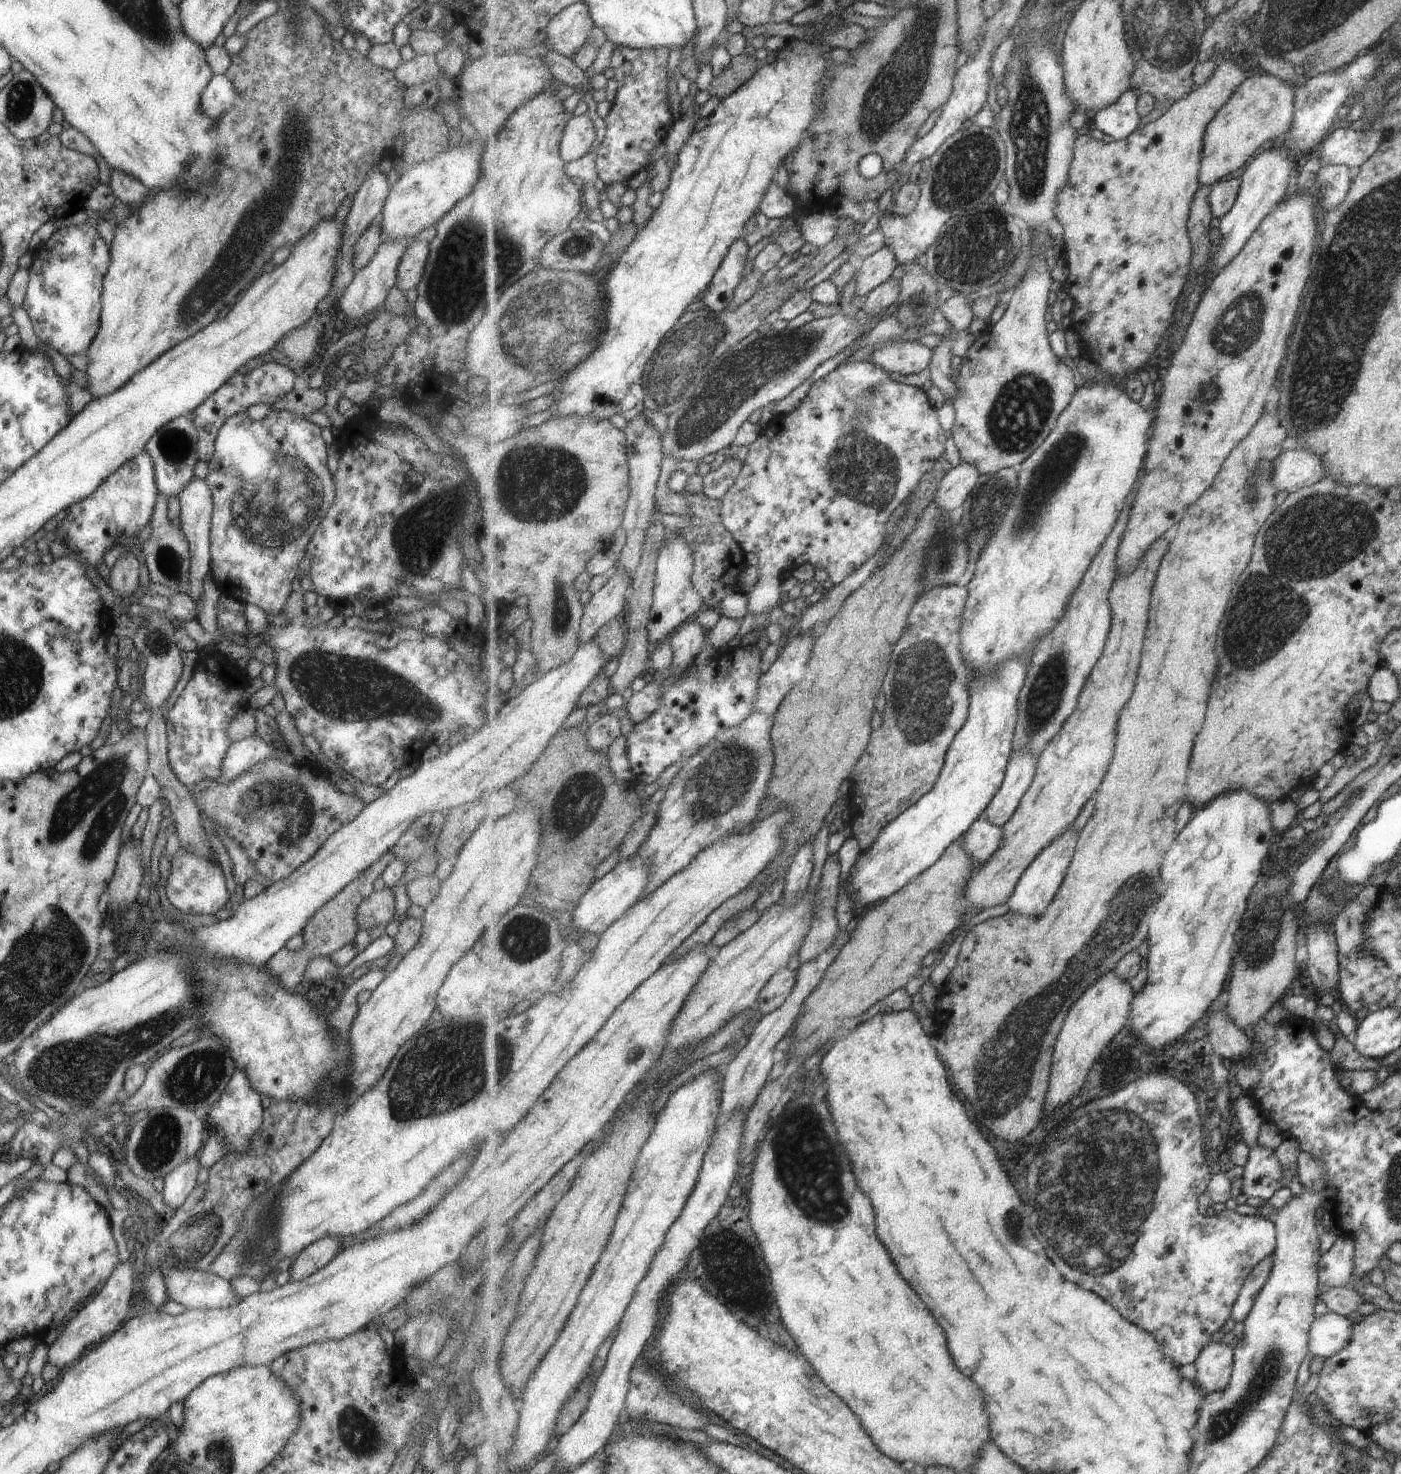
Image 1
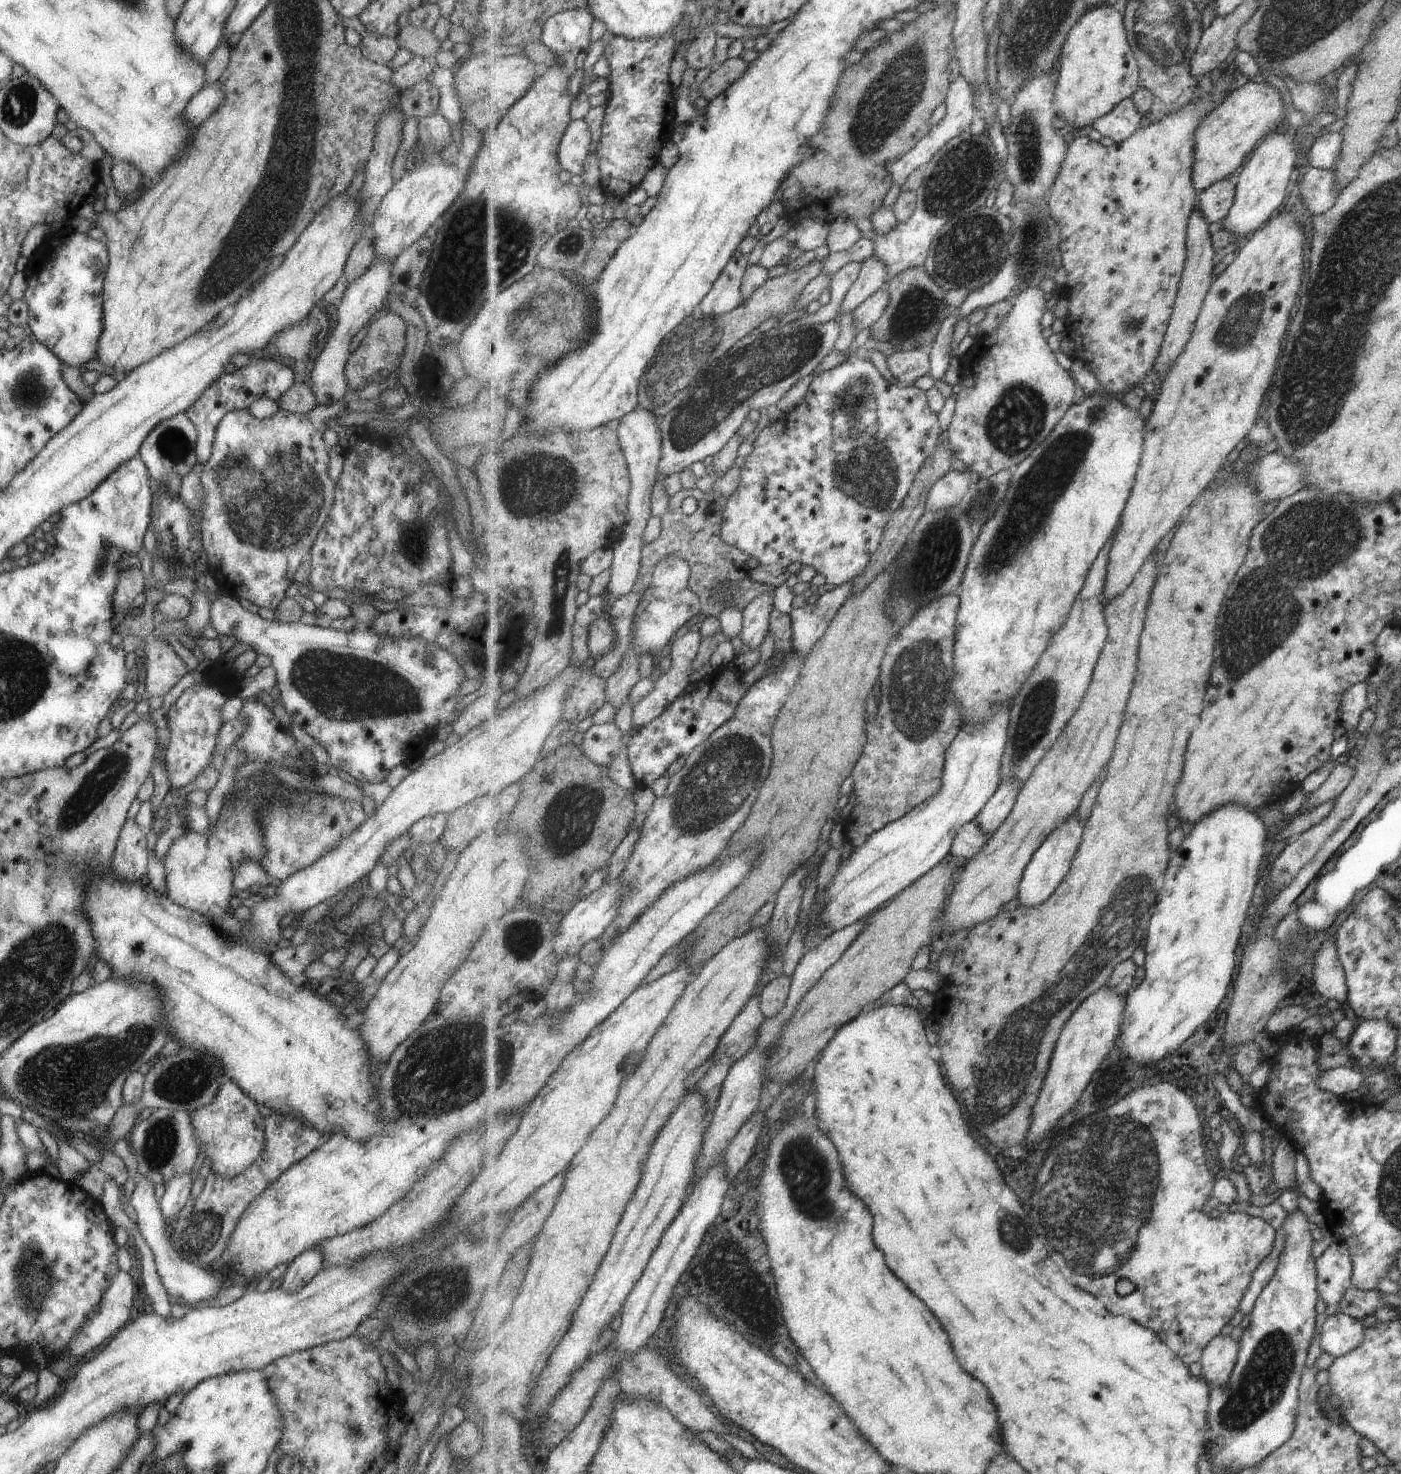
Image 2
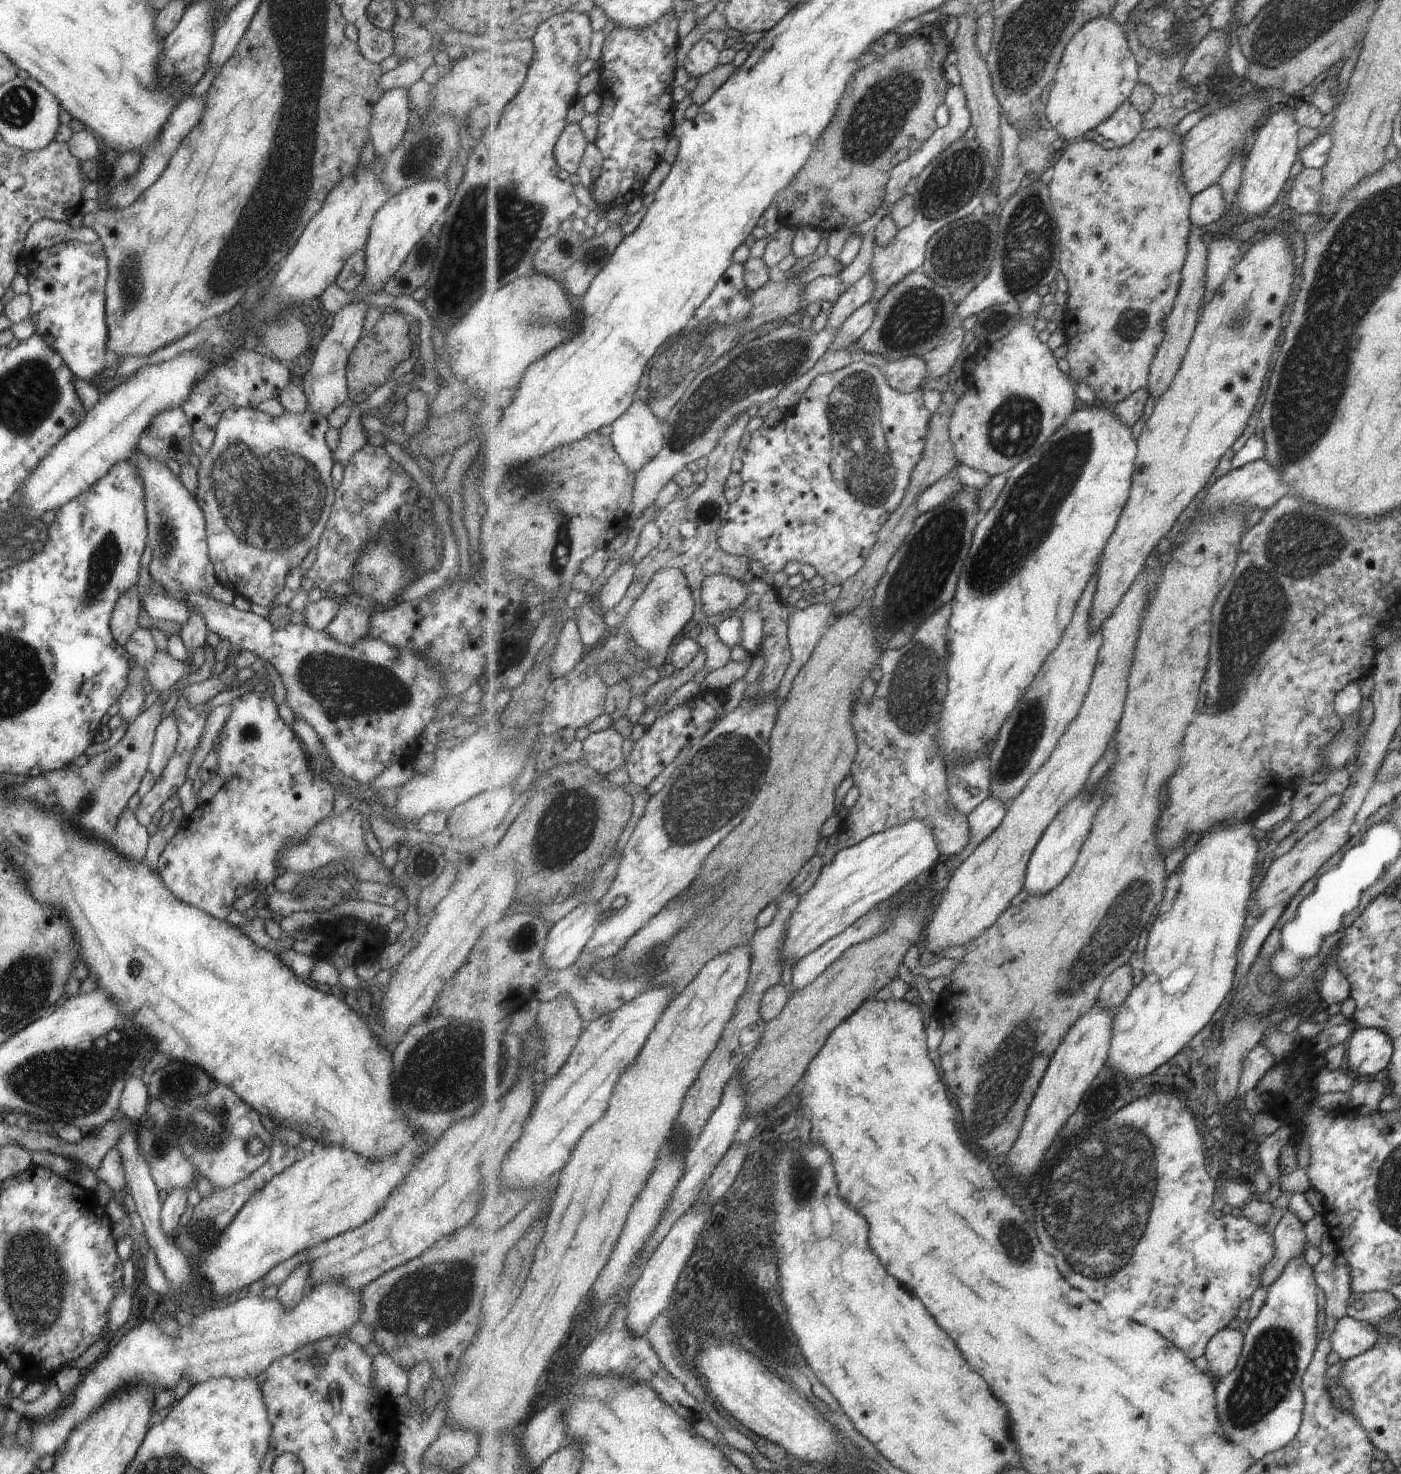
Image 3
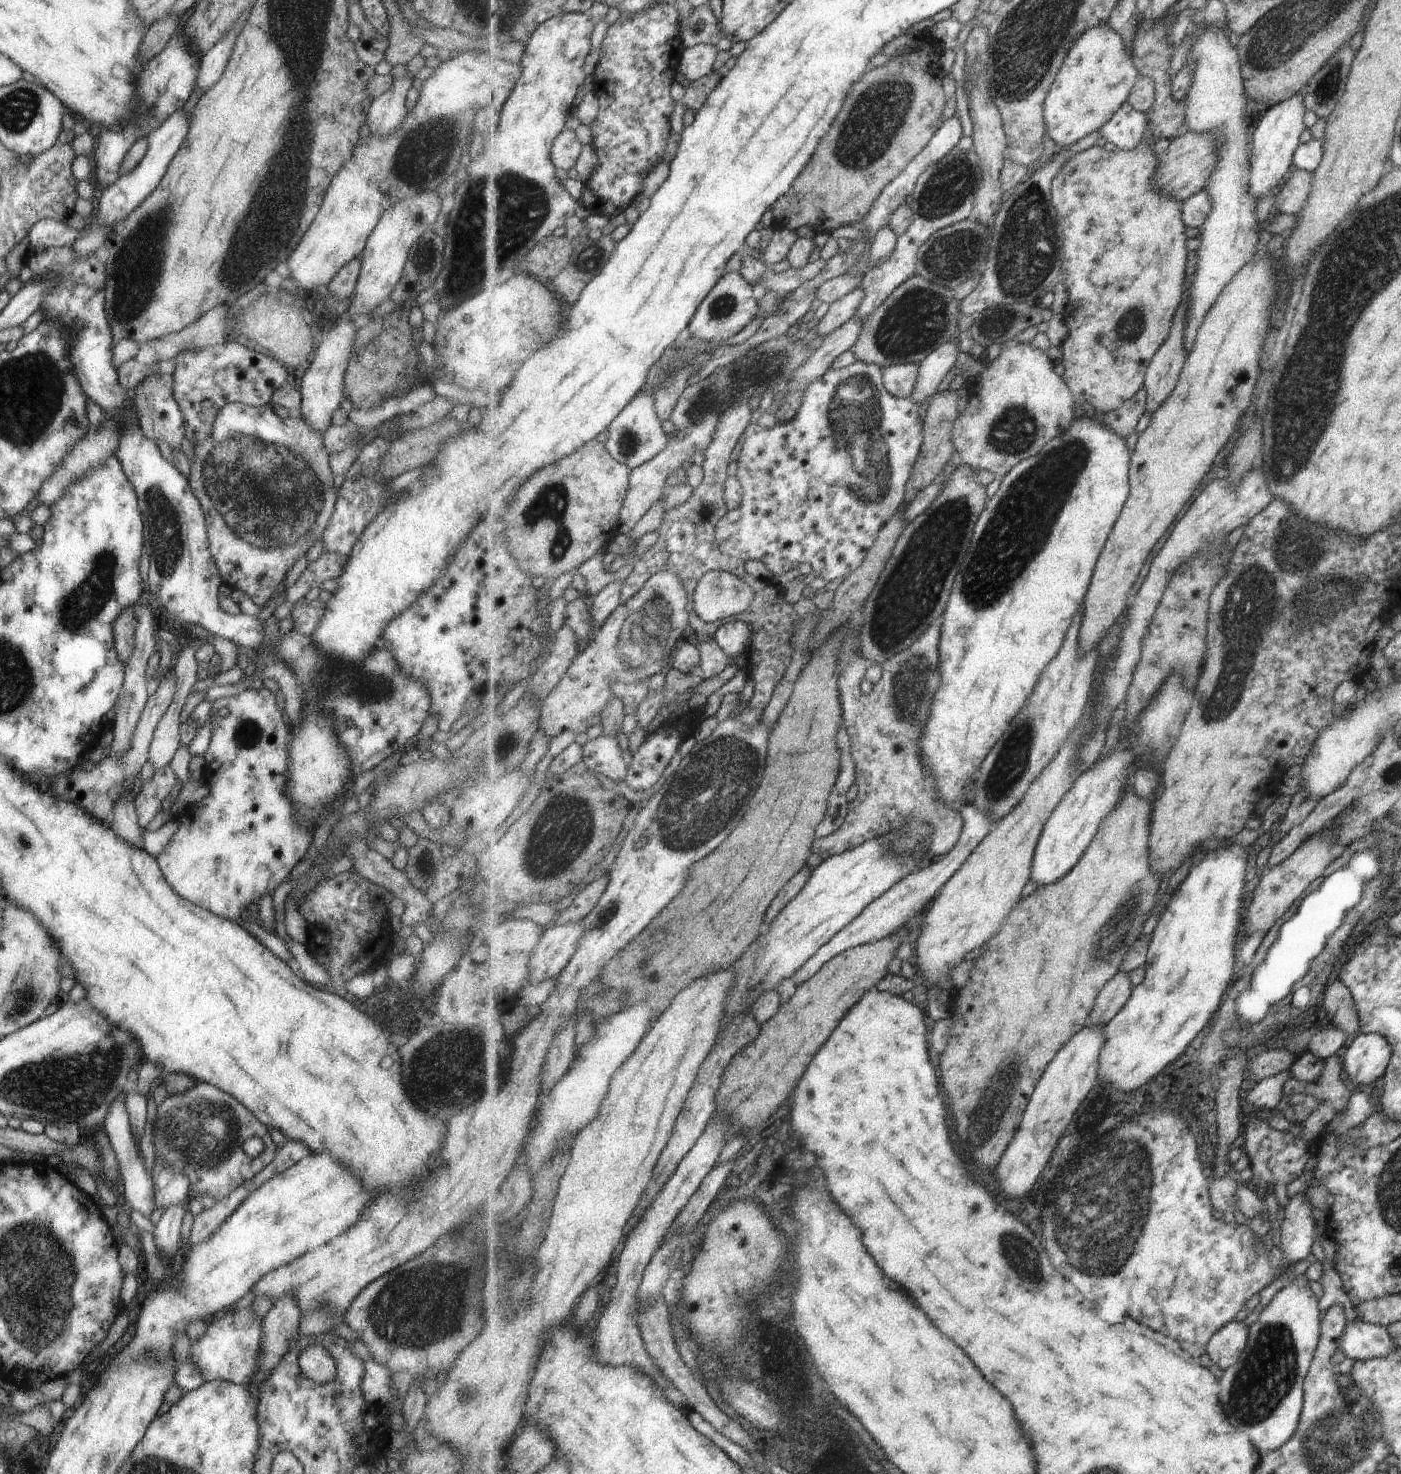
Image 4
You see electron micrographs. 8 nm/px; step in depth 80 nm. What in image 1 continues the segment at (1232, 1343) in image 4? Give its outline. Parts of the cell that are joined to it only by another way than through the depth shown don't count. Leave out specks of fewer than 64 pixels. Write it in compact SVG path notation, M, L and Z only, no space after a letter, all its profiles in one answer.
M1209 1343L1195 1362L1195 1383L1206 1394L1222 1391L1232 1380L1236 1350L1232 1344Z

